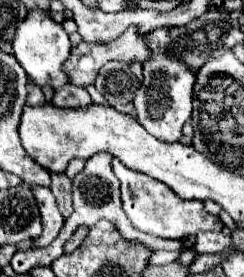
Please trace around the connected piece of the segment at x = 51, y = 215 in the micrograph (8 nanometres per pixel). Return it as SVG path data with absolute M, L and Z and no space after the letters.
M32 187L32 193L34 193L34 199L38 203L40 217L42 217L42 235L34 243L34 247L46 247L60 233L60 229L64 225L64 219L60 215L58 207L56 207L56 201L54 201L54 195L52 195L50 189L46 189L46 187Z

